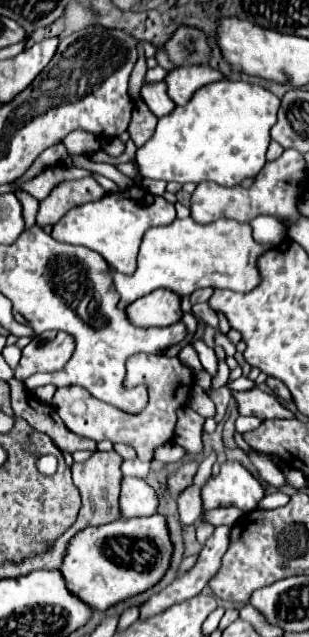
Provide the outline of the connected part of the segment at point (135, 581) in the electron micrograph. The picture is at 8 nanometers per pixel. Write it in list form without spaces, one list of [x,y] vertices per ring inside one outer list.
[[[151,515],[151,517],[139,517],[139,519],[117,519],[107,525],[99,527],[87,527],[81,533],[77,533],[69,545],[67,545],[67,557],[63,561],[63,577],[67,581],[67,587],[77,593],[83,601],[87,601],[93,609],[105,611],[129,597],[135,597],[151,587],[155,587],[167,569],[171,567],[173,557],[173,543],[167,529],[167,519],[163,515]]]

